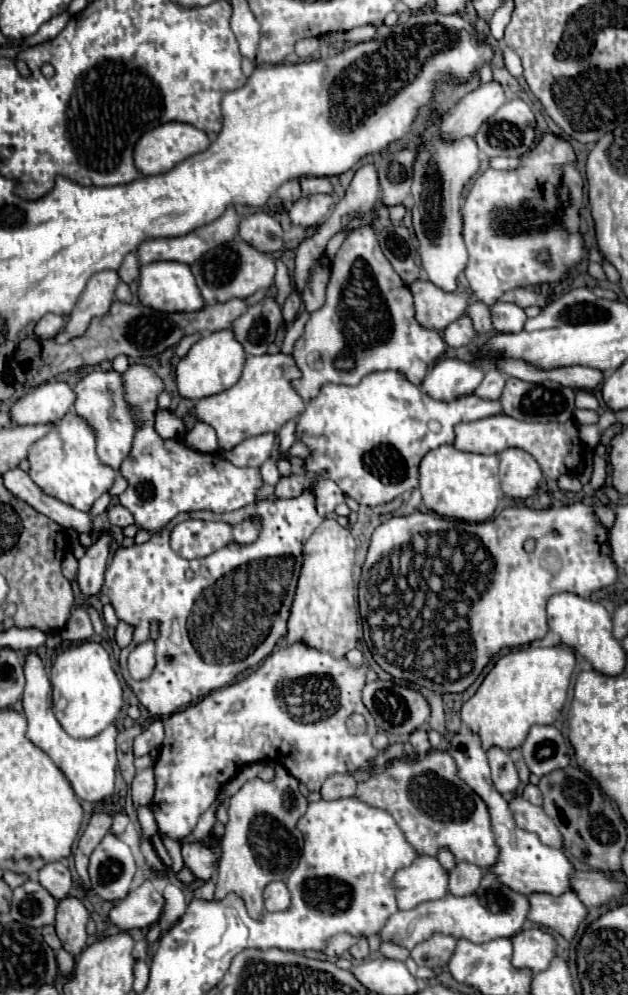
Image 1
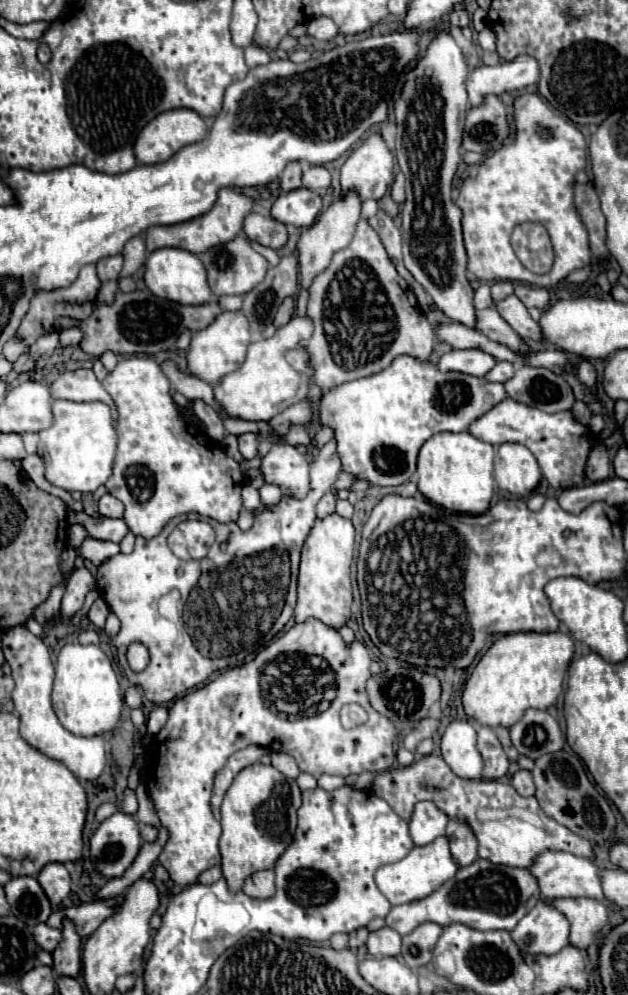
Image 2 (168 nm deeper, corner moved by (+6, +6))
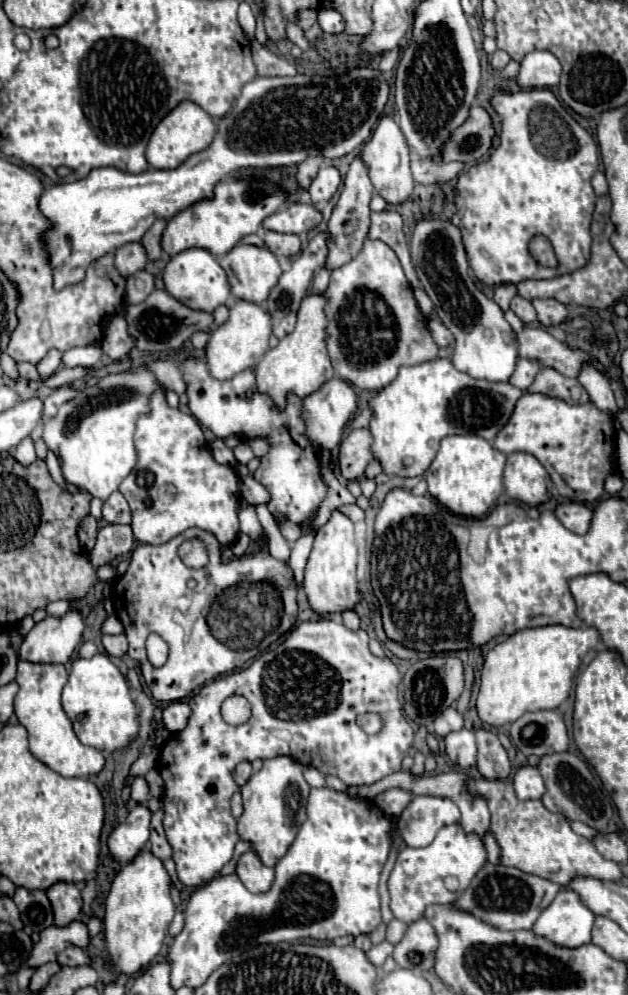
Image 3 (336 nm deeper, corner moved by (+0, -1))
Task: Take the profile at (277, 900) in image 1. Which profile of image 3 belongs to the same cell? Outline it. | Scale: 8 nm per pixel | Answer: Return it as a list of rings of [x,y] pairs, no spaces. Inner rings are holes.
[[[245,852],[237,862],[237,876],[249,892],[263,894],[271,888],[275,880],[275,870],[263,866],[253,852]]]

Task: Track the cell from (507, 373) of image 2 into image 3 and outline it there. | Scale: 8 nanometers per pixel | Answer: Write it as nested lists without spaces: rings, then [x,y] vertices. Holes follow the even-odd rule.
[[[521,358],[519,362],[517,362],[517,366],[515,366],[515,372],[511,374],[511,384],[515,384],[517,388],[521,388],[521,390],[525,390],[525,388],[529,388],[531,386],[531,382],[533,382],[533,378],[535,378],[535,374],[539,372],[539,364],[535,362],[535,360],[525,360],[525,358]]]

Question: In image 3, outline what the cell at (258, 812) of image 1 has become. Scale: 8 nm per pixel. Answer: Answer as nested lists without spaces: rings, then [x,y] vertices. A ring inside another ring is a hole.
[[[277,756],[263,762],[259,772],[253,772],[245,786],[241,786],[243,814],[237,820],[239,840],[251,844],[251,852],[267,866],[275,866],[293,844],[301,822],[305,820],[305,806],[309,784],[303,780],[303,766],[287,756]]]

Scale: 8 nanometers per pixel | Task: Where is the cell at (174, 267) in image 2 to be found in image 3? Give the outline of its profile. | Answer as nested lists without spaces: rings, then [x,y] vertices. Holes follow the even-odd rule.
[[[189,248],[173,256],[163,270],[163,284],[165,284],[165,290],[171,296],[175,296],[175,300],[179,300],[181,304],[187,304],[193,310],[213,312],[217,306],[229,300],[229,284],[227,284],[225,272],[217,264],[215,256],[203,248]]]

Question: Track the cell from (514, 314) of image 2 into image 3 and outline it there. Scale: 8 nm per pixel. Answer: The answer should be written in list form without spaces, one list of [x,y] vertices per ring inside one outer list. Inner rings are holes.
[[[515,296],[515,300],[511,300],[511,310],[521,318],[521,322],[525,324],[533,324],[537,320],[537,314],[535,314],[535,308],[531,306],[529,300],[521,298],[521,296]]]

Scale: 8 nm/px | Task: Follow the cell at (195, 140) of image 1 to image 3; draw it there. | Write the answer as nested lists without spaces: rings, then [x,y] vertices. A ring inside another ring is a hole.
[[[181,102],[153,130],[153,134],[151,134],[149,139],[149,146],[147,146],[147,152],[145,152],[145,158],[147,158],[149,166],[153,166],[157,170],[177,168],[191,154],[205,150],[211,144],[213,136],[215,136],[215,124],[211,122],[211,116],[205,110],[201,110],[197,104],[193,104],[193,102]]]

